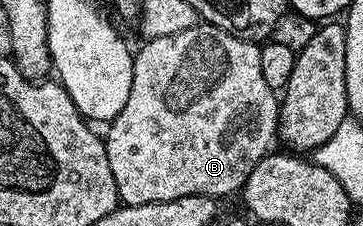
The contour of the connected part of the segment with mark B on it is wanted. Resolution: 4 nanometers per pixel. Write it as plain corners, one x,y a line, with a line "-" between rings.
198,23
178,35
153,37
143,42
140,53
135,54
132,62
132,82
130,83
130,99
126,99
126,107
107,126
106,155
110,159
110,171
114,171
116,196
123,204
141,205
142,203
158,203
170,199
182,199
186,195
200,195
202,197
215,197
223,199
231,193
239,194
244,188
250,171
263,157
267,157
273,148
272,140
278,137
280,124
280,101
277,90
266,83
262,75
262,59
260,58
260,45
255,41
243,41
240,37
230,35
218,27
207,23

